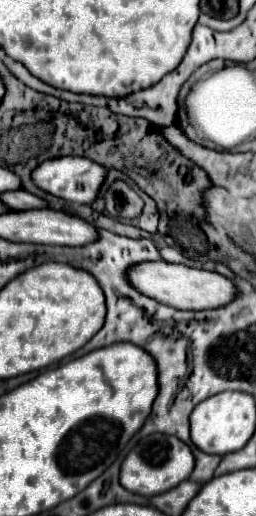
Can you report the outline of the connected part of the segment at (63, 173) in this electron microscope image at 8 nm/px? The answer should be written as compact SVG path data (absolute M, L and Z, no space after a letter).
M80 156L48 160L34 170L36 186L76 204L92 204L104 178L106 168Z

